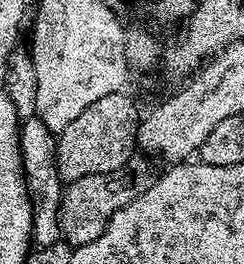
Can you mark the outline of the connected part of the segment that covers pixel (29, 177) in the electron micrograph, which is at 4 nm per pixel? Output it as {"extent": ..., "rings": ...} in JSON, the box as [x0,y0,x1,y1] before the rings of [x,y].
{"extent":[18,115,64,248],"rings":[[[35,115],[21,121],[18,129],[18,145],[22,155],[22,177],[26,180],[26,191],[30,193],[30,205],[34,211],[30,239],[38,248],[47,248],[59,243],[60,240],[54,228],[58,224],[58,211],[62,205],[64,181],[58,174],[56,133],[48,130],[48,126],[44,126],[44,122]]]}

